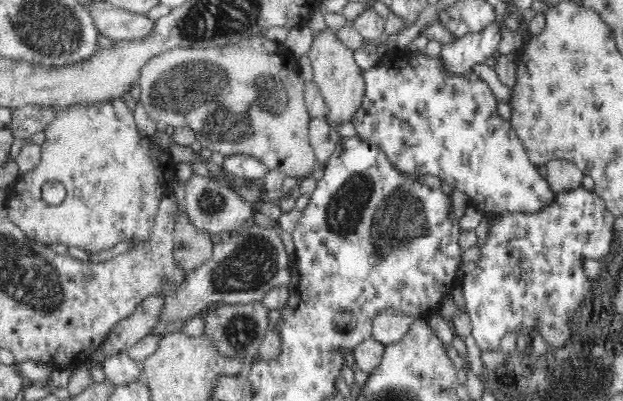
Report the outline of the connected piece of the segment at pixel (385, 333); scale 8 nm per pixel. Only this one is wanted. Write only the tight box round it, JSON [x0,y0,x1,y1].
[372,309,415,345]

